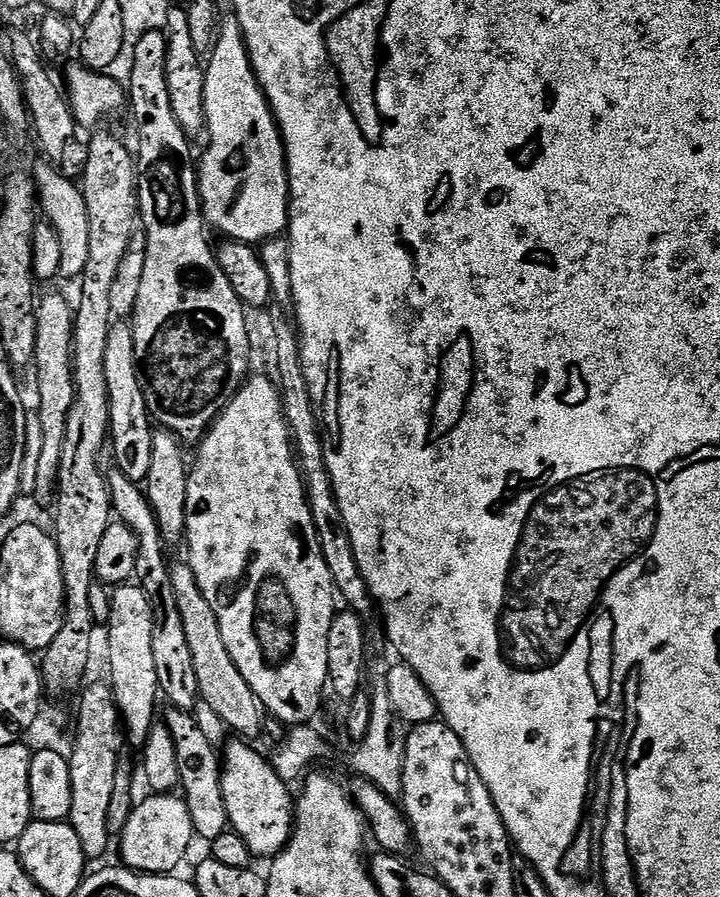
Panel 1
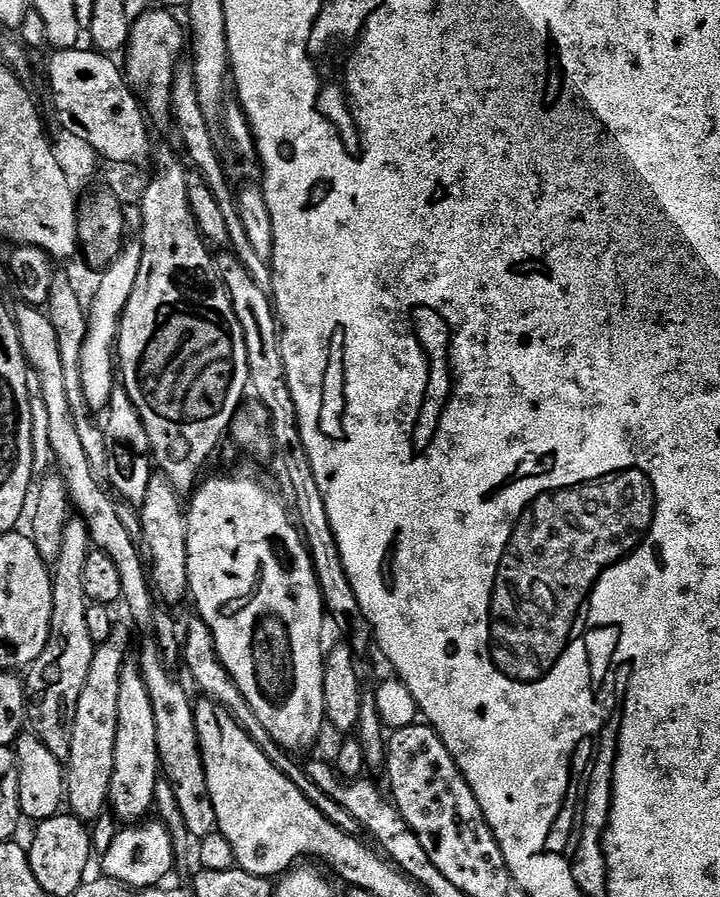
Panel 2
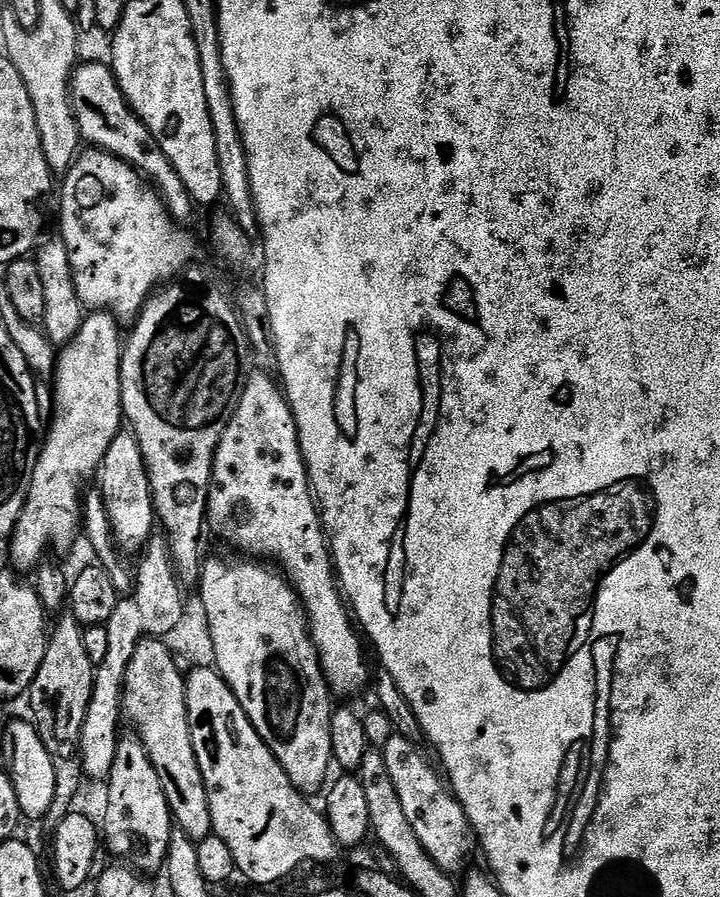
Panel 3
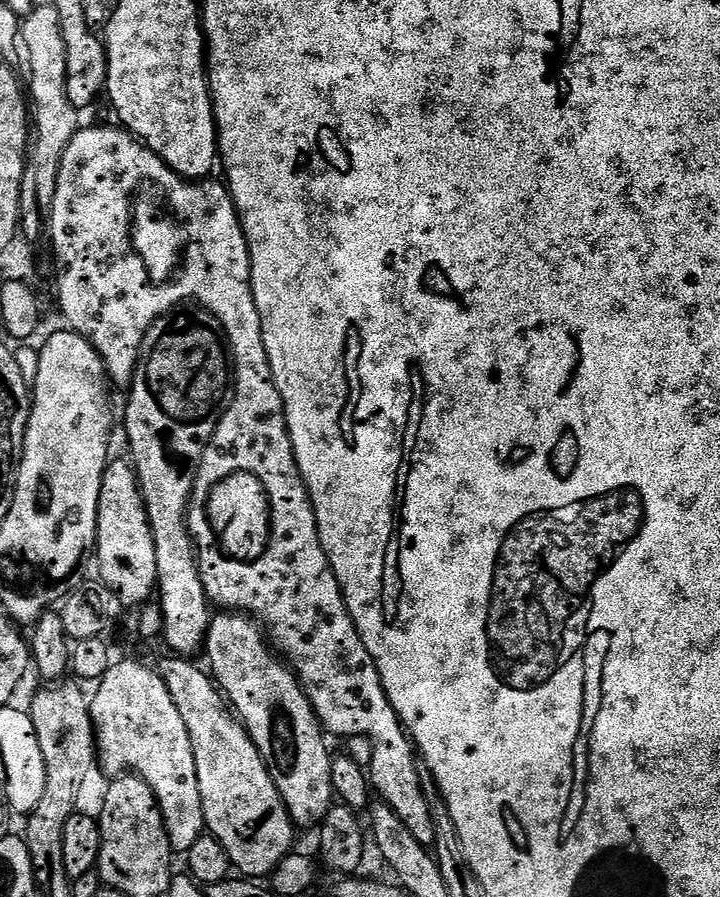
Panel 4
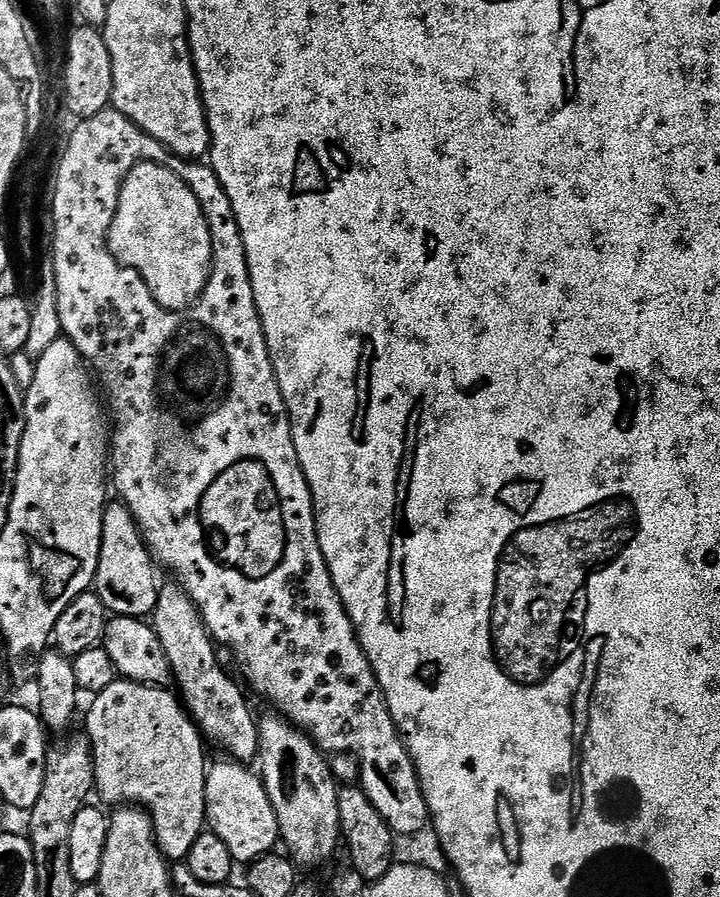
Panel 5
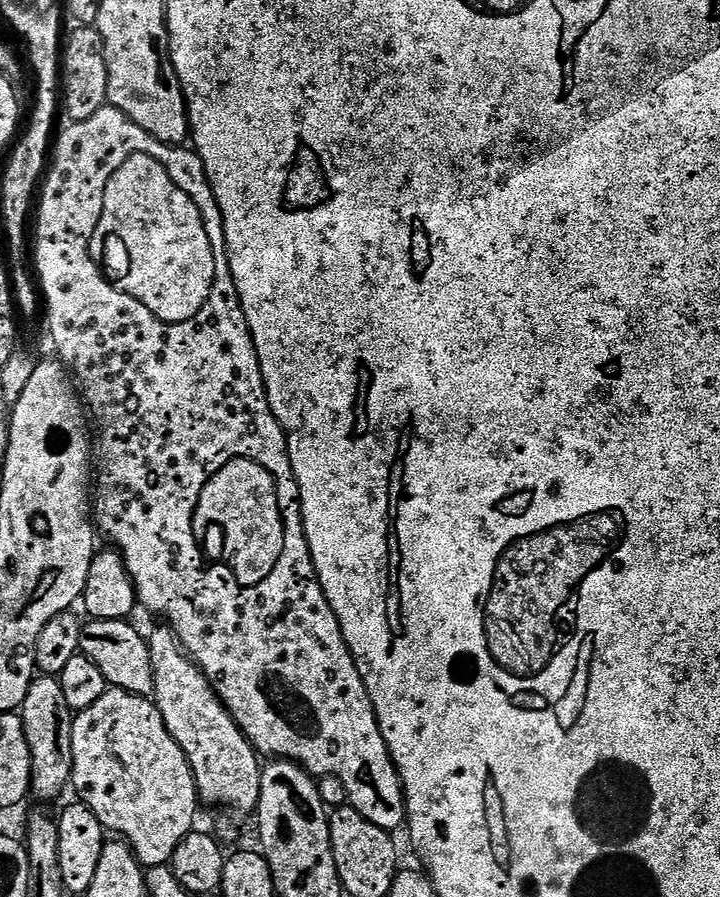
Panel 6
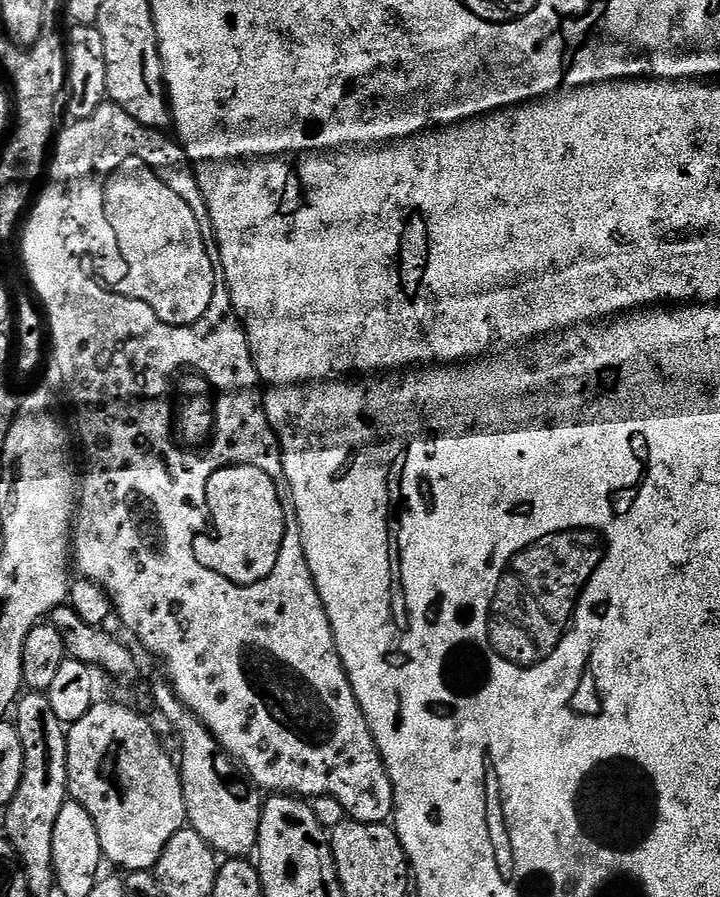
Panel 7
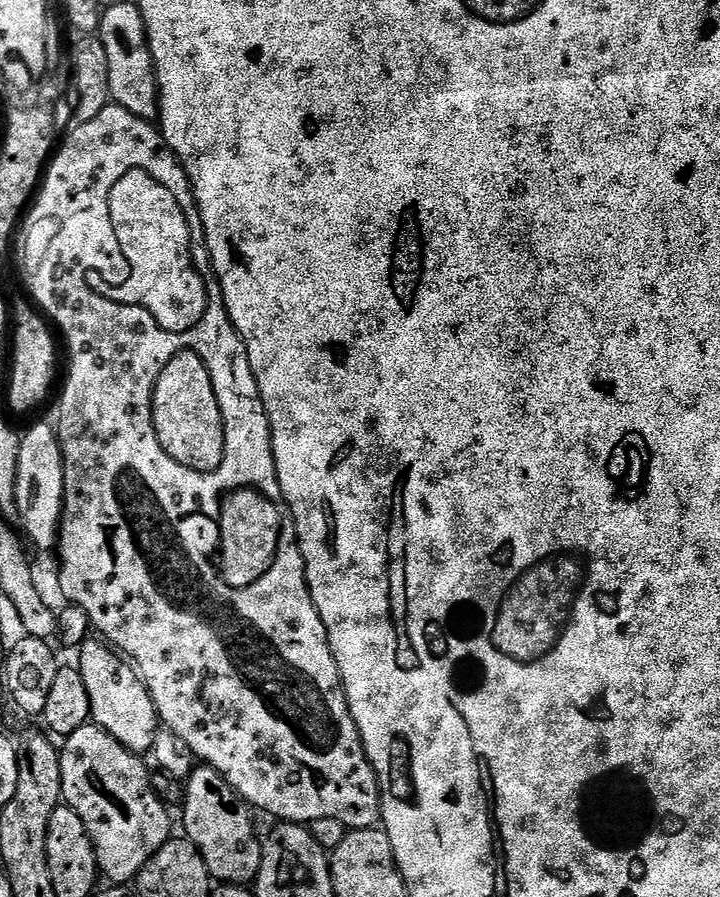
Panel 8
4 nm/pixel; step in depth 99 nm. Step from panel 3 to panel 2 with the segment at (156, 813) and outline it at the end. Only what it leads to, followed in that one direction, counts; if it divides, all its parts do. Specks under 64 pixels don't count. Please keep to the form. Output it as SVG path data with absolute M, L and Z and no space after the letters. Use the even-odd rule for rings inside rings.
M125 663L118 686L118 738L114 738L114 778L110 782L108 803L117 821L135 826L156 806L156 787L162 779L158 750L158 722L154 722L154 702L146 690L139 663Z

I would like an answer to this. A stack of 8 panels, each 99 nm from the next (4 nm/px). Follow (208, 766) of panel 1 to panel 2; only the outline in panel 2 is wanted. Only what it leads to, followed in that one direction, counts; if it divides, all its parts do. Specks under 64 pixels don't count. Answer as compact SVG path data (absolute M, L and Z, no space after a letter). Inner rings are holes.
M148 638L144 649L138 657L140 672L144 675L146 690L150 690L150 702L154 702L154 722L158 722L158 750L160 751L160 767L163 779L174 786L174 798L178 798L178 806L182 806L182 818L186 818L186 826L194 838L209 836L211 832L217 831L216 815L214 814L214 802L210 802L210 790L206 786L206 770L200 753L200 743L196 733L196 714L194 711L194 700L186 696L182 686L179 685L177 677L170 671L169 665L164 663L160 654L160 648L155 639Z

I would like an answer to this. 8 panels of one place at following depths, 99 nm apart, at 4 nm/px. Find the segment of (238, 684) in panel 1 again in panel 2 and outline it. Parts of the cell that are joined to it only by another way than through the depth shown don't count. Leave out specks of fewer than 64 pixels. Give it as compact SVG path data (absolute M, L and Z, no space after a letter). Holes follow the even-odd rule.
M193 616L193 618L189 620L186 630L184 629L182 660L184 666L193 673L199 691L207 699L215 701L216 704L222 705L232 713L233 718L239 722L240 727L244 728L246 732L250 734L258 748L274 763L274 768L277 769L279 773L286 774L291 782L298 786L307 800L315 806L319 813L322 813L328 821L332 821L334 826L338 826L344 833L348 833L351 836L357 836L363 833L364 829L360 822L358 822L346 808L342 807L338 801L326 795L319 786L314 784L313 780L309 778L303 763L301 761L299 763L296 762L296 758L290 752L273 742L269 731L262 726L258 716L253 713L253 710L250 709L250 704L246 702L245 696L241 690L239 690L234 680L230 678L230 674L226 668L222 666L221 660L218 658L213 634L209 627L206 626L204 620L199 616Z

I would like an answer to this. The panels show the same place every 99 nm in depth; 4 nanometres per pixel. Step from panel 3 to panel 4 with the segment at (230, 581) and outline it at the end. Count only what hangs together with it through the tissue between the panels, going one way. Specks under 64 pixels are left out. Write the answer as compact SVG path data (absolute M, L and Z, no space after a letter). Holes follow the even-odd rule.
M220 615L208 625L206 653L212 663L211 675L258 746L293 821L297 825L319 825L334 804L334 756L328 753L326 733L314 706L300 679L273 651L261 625L251 615Z

